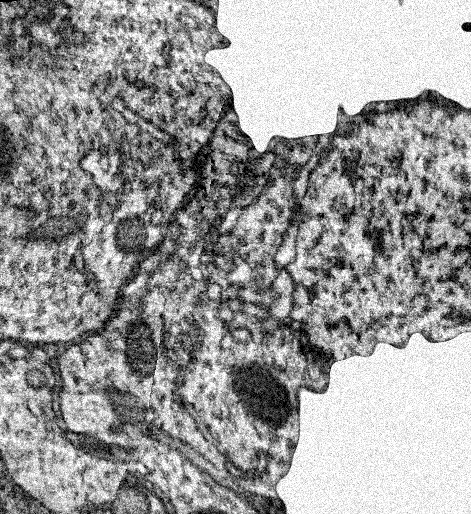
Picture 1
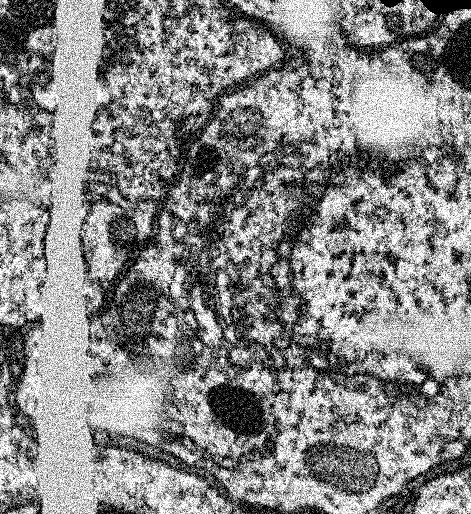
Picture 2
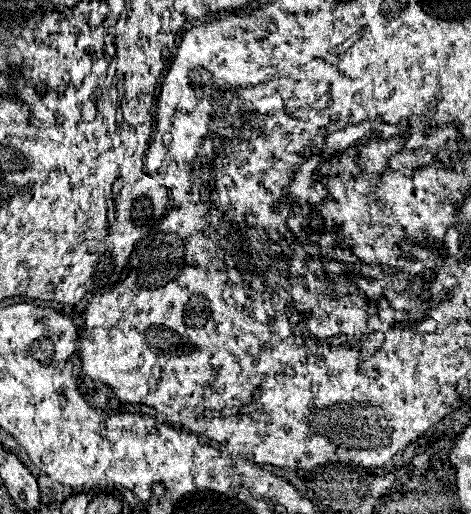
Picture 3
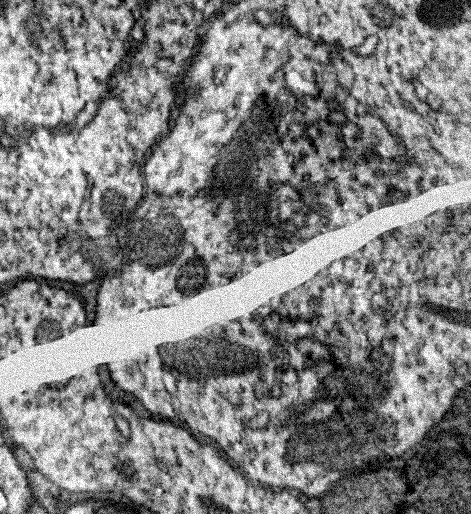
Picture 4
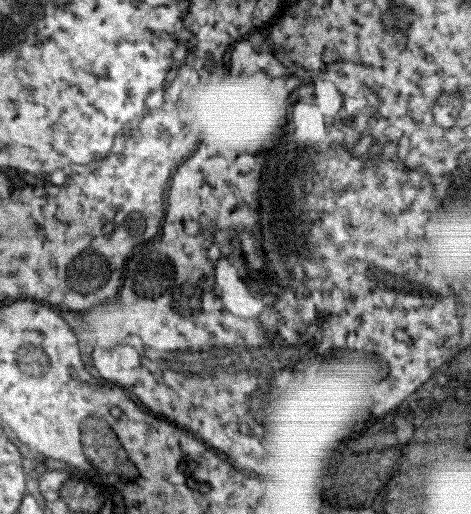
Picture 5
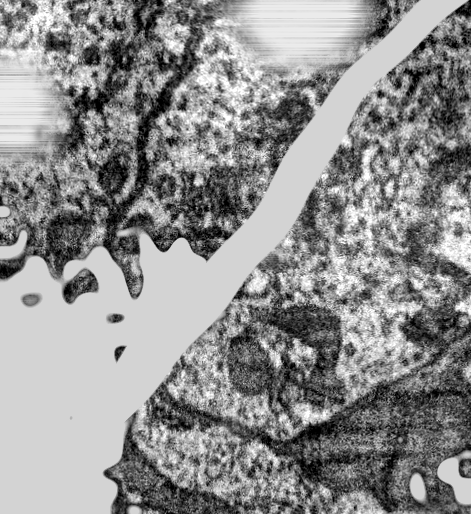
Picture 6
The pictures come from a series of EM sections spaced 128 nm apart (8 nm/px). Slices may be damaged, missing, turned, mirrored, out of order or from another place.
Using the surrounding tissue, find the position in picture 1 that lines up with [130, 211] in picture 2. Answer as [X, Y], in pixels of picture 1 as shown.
[140, 226]

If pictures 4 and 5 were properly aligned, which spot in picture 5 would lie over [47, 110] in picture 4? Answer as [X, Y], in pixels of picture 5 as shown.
[63, 137]

